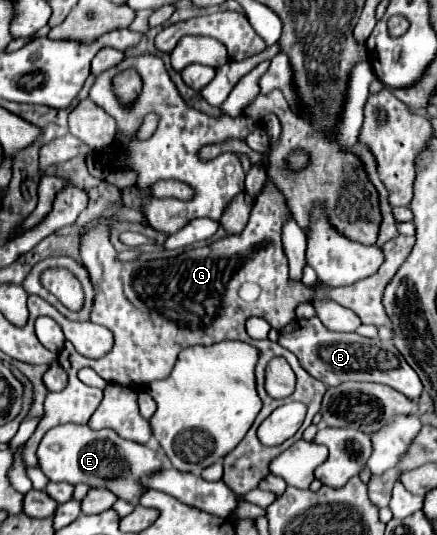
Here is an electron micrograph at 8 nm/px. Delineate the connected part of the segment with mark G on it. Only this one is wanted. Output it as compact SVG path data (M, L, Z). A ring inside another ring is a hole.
M268 180L268 186L264 188L264 192L254 202L248 226L244 228L242 234L226 236L222 240L216 240L210 246L190 248L176 258L164 258L164 260L152 260L152 262L144 262L144 260L118 262L116 260L116 250L110 242L112 222L114 220L116 222L120 222L120 220L140 222L142 220L142 216L128 206L122 206L112 218L100 220L92 230L82 234L80 236L80 258L82 258L84 266L88 268L90 280L94 286L94 306L90 310L90 322L102 324L102 326L112 330L114 348L108 356L104 356L100 360L88 360L88 358L80 356L70 342L64 342L64 348L58 356L58 362L68 372L70 382L62 392L54 392L54 394L46 396L44 416L42 416L36 432L28 438L28 442L24 444L24 450L22 450L24 464L26 466L38 466L36 448L38 448L38 442L42 440L42 434L46 430L50 430L58 424L86 424L100 404L103 391L90 388L80 382L77 376L80 368L90 366L106 382L112 382L118 386L144 388L154 380L162 380L162 378L170 376L174 362L176 362L176 356L182 348L188 348L194 344L216 344L220 340L244 340L244 342L262 350L255 368L255 377L257 392L262 398L264 406L262 406L258 418L254 420L254 426L248 430L246 438L224 458L222 480L238 496L254 490L258 486L258 482L268 474L270 460L274 456L278 456L280 452L284 452L290 446L290 440L300 440L302 432L312 424L314 414L320 412L320 404L322 404L322 396L326 392L326 386L320 380L312 378L298 364L298 358L290 350L275 348L275 345L279 344L270 341L268 338L263 340L250 338L246 334L244 322L250 316L262 316L266 320L270 316L272 328L282 328L296 318L294 310L298 304L328 298L328 300L338 302L340 306L350 308L362 320L362 324L374 324L374 326L388 324L388 316L384 312L380 298L382 298L384 286L390 282L390 278L396 274L400 264L406 260L406 256L410 254L414 240L416 240L414 236L402 236L402 234L388 240L382 246L384 262L382 262L380 270L370 278L358 280L350 286L336 286L336 288L334 286L322 286L320 282L316 282L314 286L306 286L302 280L292 280L290 272L288 272L288 258L284 254L282 240L280 240L280 230L282 230L282 224L286 222L286 212L288 212L288 206L286 206L284 196ZM244 282L256 282L262 288L256 302L244 302L238 296L238 288ZM276 356L288 358L288 362L296 374L294 394L288 398L282 398L282 400L270 398L266 388L264 388L264 368ZM294 400L304 402L308 406L308 414L306 414L302 428L290 440L286 440L280 446L274 446L274 448L262 446L260 440L256 438L256 428L278 406L282 406L286 402L294 402Z

